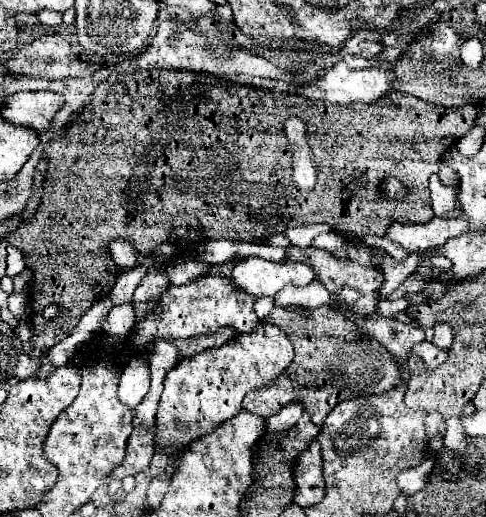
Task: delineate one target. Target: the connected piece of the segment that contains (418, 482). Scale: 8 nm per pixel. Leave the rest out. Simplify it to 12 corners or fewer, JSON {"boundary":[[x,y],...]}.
{"boundary":[[429,457],[419,467],[399,473],[397,485],[409,495],[421,491],[433,469]]}

